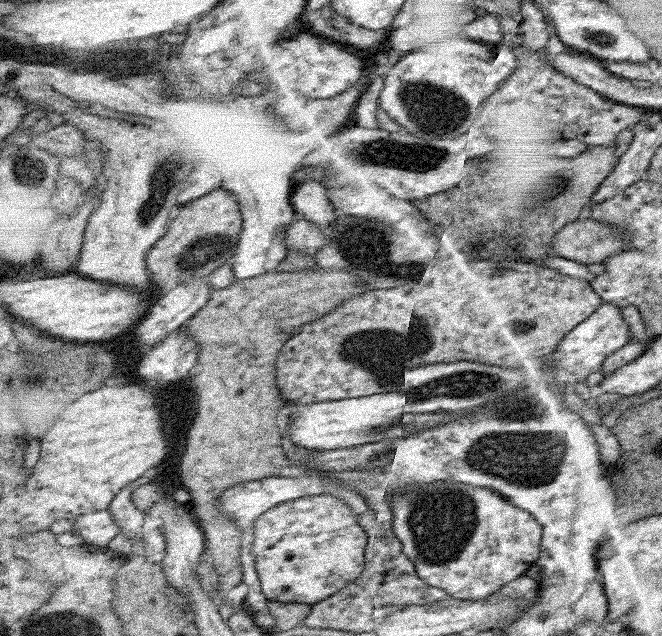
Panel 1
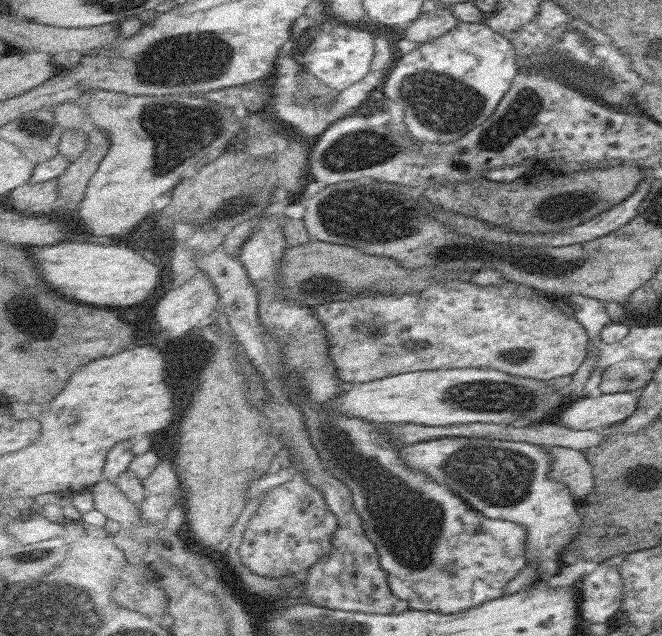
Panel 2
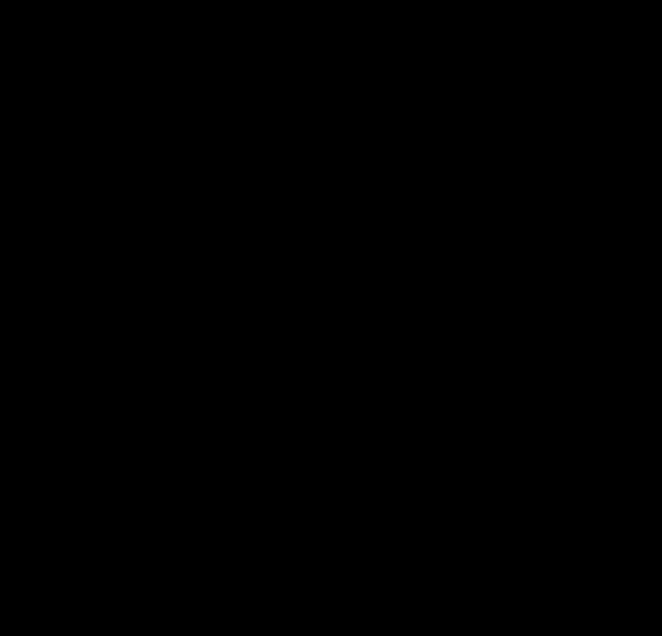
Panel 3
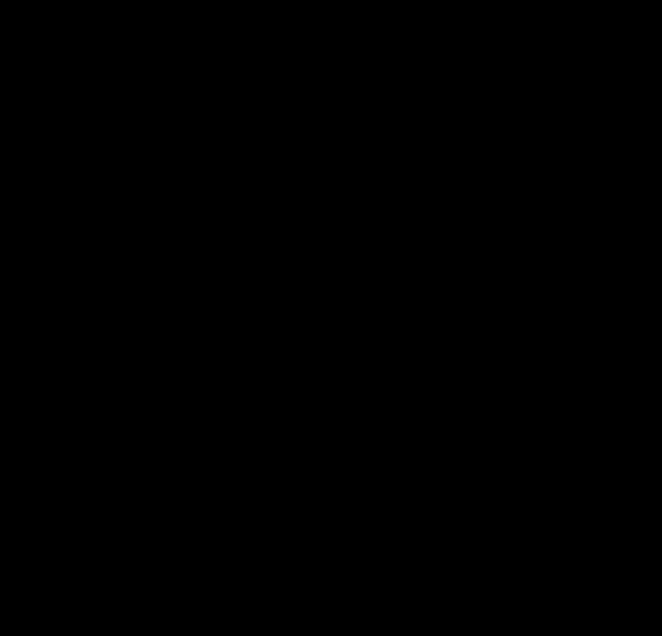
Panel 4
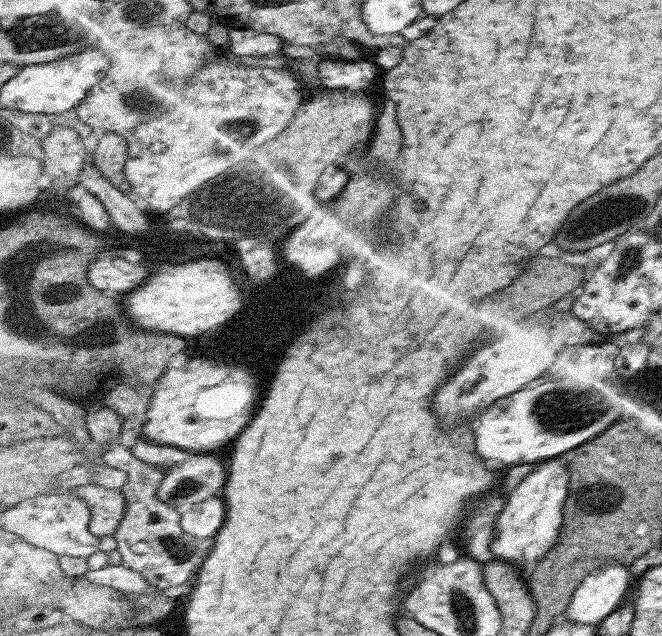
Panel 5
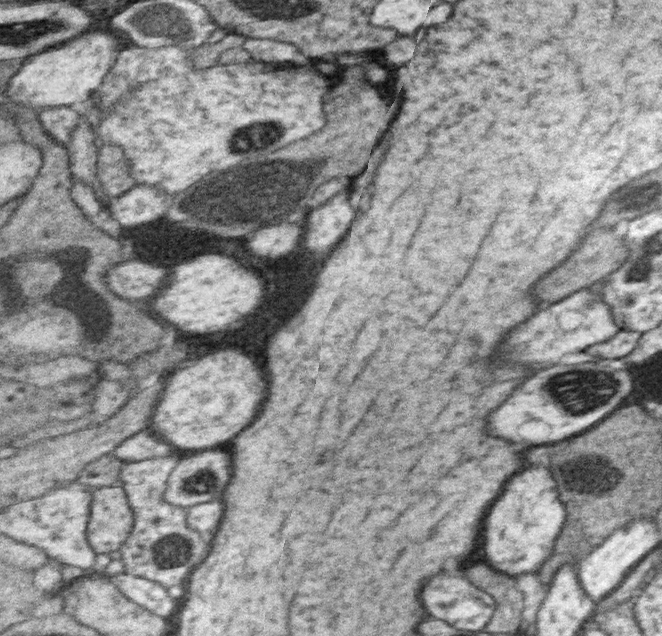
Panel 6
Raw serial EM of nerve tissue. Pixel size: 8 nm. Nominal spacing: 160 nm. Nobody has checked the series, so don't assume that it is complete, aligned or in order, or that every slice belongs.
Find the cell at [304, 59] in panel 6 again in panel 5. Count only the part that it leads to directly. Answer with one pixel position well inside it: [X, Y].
[245, 42]

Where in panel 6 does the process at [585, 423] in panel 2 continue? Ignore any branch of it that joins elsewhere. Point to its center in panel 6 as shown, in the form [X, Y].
[521, 531]

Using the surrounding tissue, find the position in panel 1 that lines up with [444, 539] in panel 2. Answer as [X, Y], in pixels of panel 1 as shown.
[470, 525]

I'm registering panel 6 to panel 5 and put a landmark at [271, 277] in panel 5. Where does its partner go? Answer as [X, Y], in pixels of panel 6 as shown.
[263, 281]

